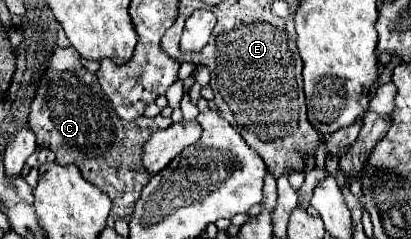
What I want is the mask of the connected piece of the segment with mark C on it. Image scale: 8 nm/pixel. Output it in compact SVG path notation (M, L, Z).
M53 47L49 67L43 71L37 93L29 113L29 129L37 137L37 145L51 149L57 155L59 165L77 165L81 175L105 191L113 201L115 217L131 217L133 207L141 195L141 189L149 181L141 165L141 153L145 141L159 129L171 125L171 117L139 117L133 123L121 121L113 113L109 97L99 87L97 75L89 73L81 65L81 55L73 49Z

